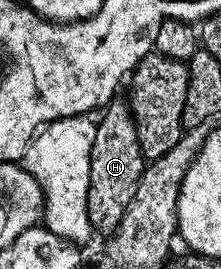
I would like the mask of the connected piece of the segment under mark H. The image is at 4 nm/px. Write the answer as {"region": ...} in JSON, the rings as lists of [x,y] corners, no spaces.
{"region":[[[113,99],[99,114],[96,121],[94,147],[90,155],[90,191],[88,192],[88,214],[93,230],[97,234],[111,235],[122,223],[134,191],[142,179],[146,164],[144,152],[138,143],[136,121],[132,118],[132,107],[127,100]]]}

